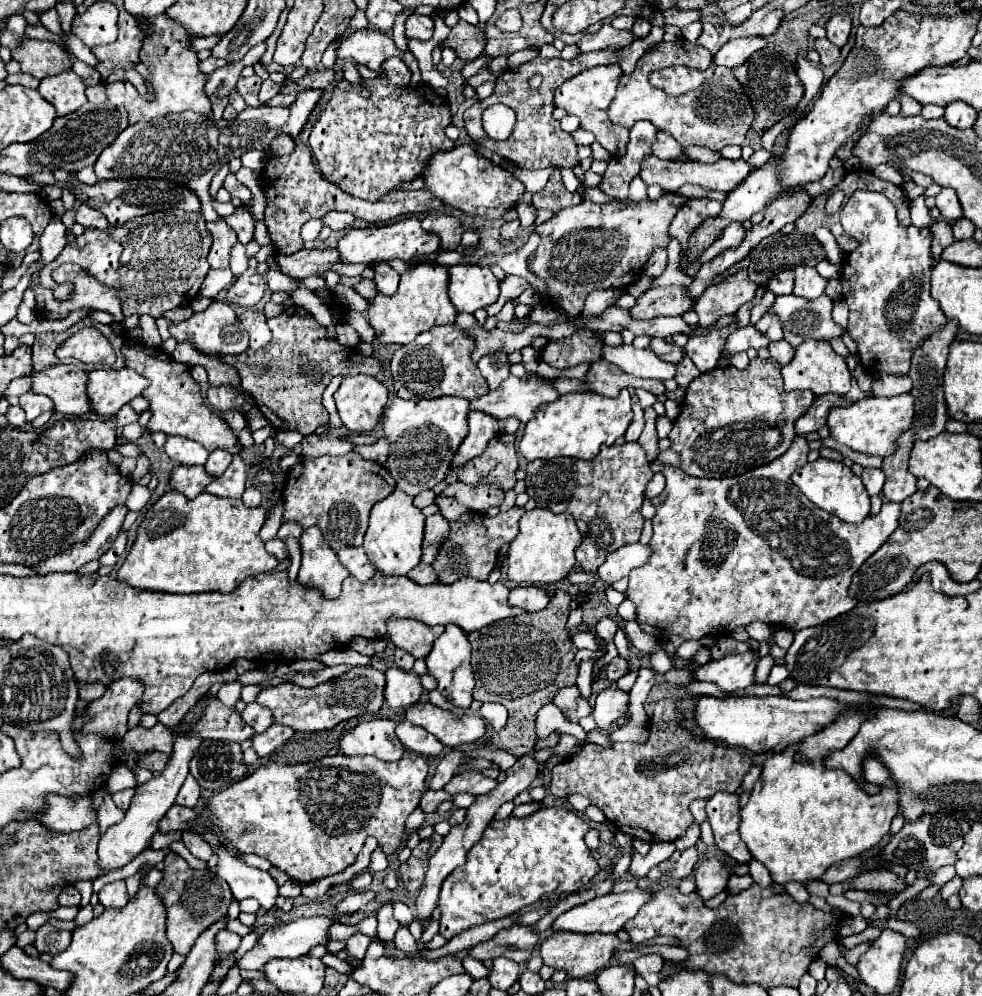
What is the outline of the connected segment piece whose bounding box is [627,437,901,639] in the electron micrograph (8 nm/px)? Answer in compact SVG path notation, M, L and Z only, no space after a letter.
M797 437L793 441L791 449L783 457L779 457L779 459L763 465L763 467L757 467L757 469L753 469L753 471L749 471L745 475L739 475L739 477L697 479L697 477L689 477L687 473L683 473L681 469L675 469L675 467L665 467L663 469L667 485L665 485L663 493L653 499L653 505L657 509L657 515L653 517L653 537L649 541L649 545L653 549L653 555L649 557L649 561L645 565L641 565L639 569L633 569L629 573L629 589L627 589L627 597L637 607L637 623L639 623L639 627L645 633L655 635L657 639L665 639L671 633L681 635L685 639L701 639L703 635L721 637L725 633L735 631L735 627L749 625L751 621L765 621L769 625L771 623L781 623L781 625L785 625L791 631L799 631L799 629L805 629L805 627L813 627L813 625L831 621L833 617L839 617L839 615L851 611L859 603L855 597L849 597L851 577L865 563L865 559L871 553L875 553L889 539L889 535L897 529L901 505L899 503L891 503L891 501L883 501L883 507L881 507L881 511L877 515L869 515L863 523L857 523L857 525L845 523L839 517L819 509L791 481L791 473L807 463L807 453L809 453L809 445L807 445L805 437Z

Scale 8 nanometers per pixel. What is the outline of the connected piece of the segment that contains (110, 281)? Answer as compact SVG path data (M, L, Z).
M181 209L157 211L131 219L121 227L85 229L85 233L75 239L75 245L65 247L57 261L41 271L41 285L49 287L51 269L63 261L79 263L95 279L117 290L125 317L139 313L157 319L163 311L189 305L197 297L209 271L209 249L211 233L207 231L205 217L201 213L185 213Z

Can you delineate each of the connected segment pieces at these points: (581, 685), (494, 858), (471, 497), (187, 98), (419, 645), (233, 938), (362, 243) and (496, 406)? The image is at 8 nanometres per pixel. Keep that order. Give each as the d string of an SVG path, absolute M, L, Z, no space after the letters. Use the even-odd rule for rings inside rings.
M589 659L589 661L583 661L581 663L581 669L579 669L579 677L577 677L577 689L579 689L579 695L583 699L589 699L591 697L591 671L593 671L593 663L595 659Z
M539 809L525 819L507 817L503 821L491 821L481 841L475 843L471 851L467 853L467 863L455 869L443 881L439 903L437 903L437 909L441 913L441 919L439 919L441 927L438 932L445 939L449 939L473 925L507 917L537 901L553 901L583 889L599 873L599 865L591 857L591 851L585 845L587 831L589 831L589 825L567 809Z
M461 481L451 483L443 493L473 511L487 511L489 507L499 507L505 499L505 491L499 485L465 485Z
M157 15L149 19L151 33L145 37L143 47L141 47L141 61L147 65L153 77L153 91L155 91L155 101L145 101L135 93L135 87L131 83L125 83L127 93L125 93L125 109L129 113L129 121L145 121L153 119L157 115L165 115L171 111L195 111L203 115L211 115L211 101L205 93L205 81L207 75L201 73L199 69L199 57L197 51L191 47L193 35L183 29L181 23L173 21L167 15Z
M389 619L387 621L387 637L395 647L405 649L409 655L417 659L425 659L433 647L433 641L443 633L439 627L429 627L417 621L405 619Z
M227 929L221 931L217 935L217 953L219 953L219 957L225 955L225 953L231 953L231 951L237 951L239 943L241 943L241 937L237 933L227 931Z
M417 217L401 219L385 227L365 227L365 229L351 229L337 245L337 251L345 263L371 263L371 261L387 261L387 259L401 259L409 261L423 253L437 251L437 235L425 231Z
M509 377L501 383L497 391L489 391L485 397L471 401L471 409L485 411L497 419L517 417L527 423L535 417L539 405L557 401L559 393L553 387L553 379L535 377Z

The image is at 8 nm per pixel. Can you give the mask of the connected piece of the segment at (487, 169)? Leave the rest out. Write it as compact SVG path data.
M459 145L451 151L439 151L431 157L429 167L423 175L425 189L435 193L443 203L461 209L469 215L479 215L487 219L499 219L509 209L513 209L525 193L523 183L501 165L479 155L471 145Z

